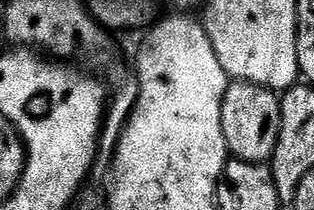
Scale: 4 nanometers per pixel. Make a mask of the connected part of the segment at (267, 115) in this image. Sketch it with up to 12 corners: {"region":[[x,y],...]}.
{"region":[[229,82],[222,133],[231,158],[268,163],[280,95]]}

